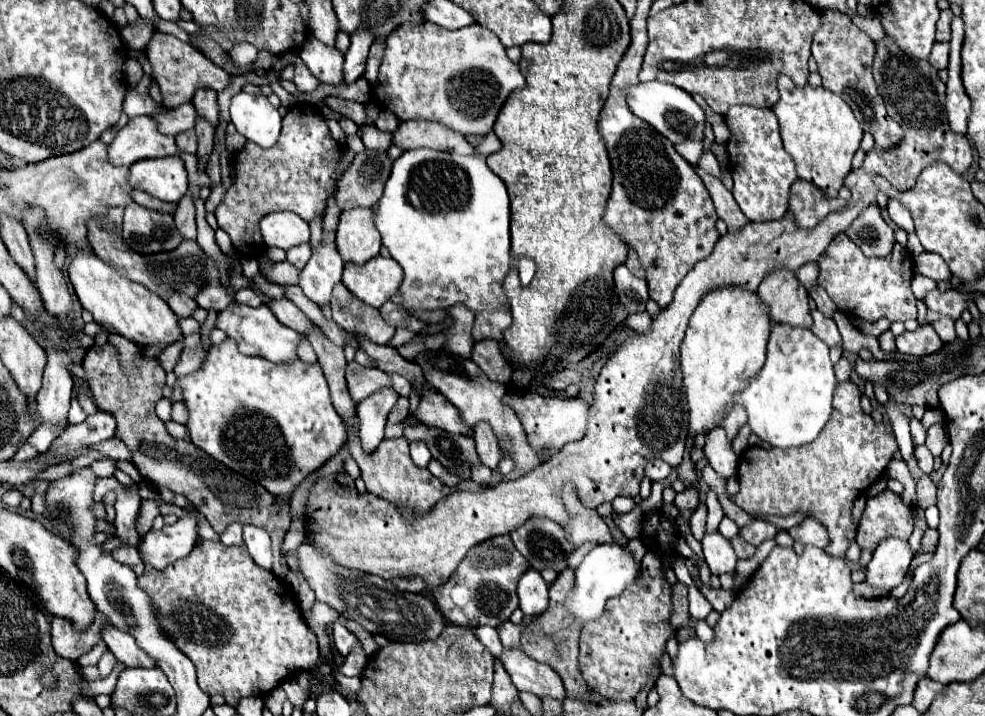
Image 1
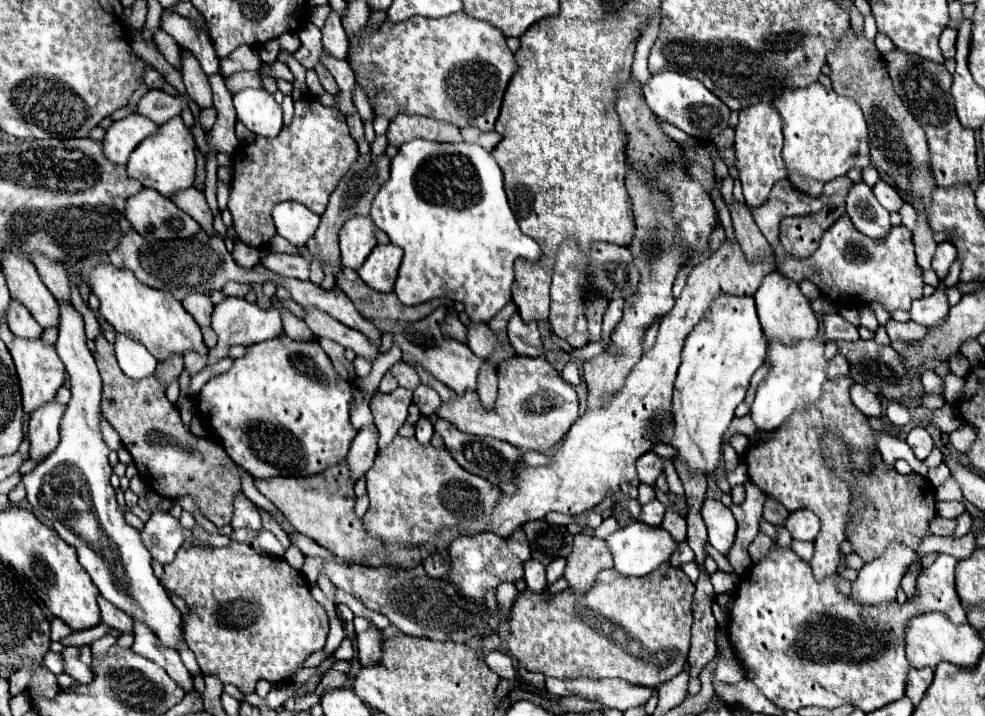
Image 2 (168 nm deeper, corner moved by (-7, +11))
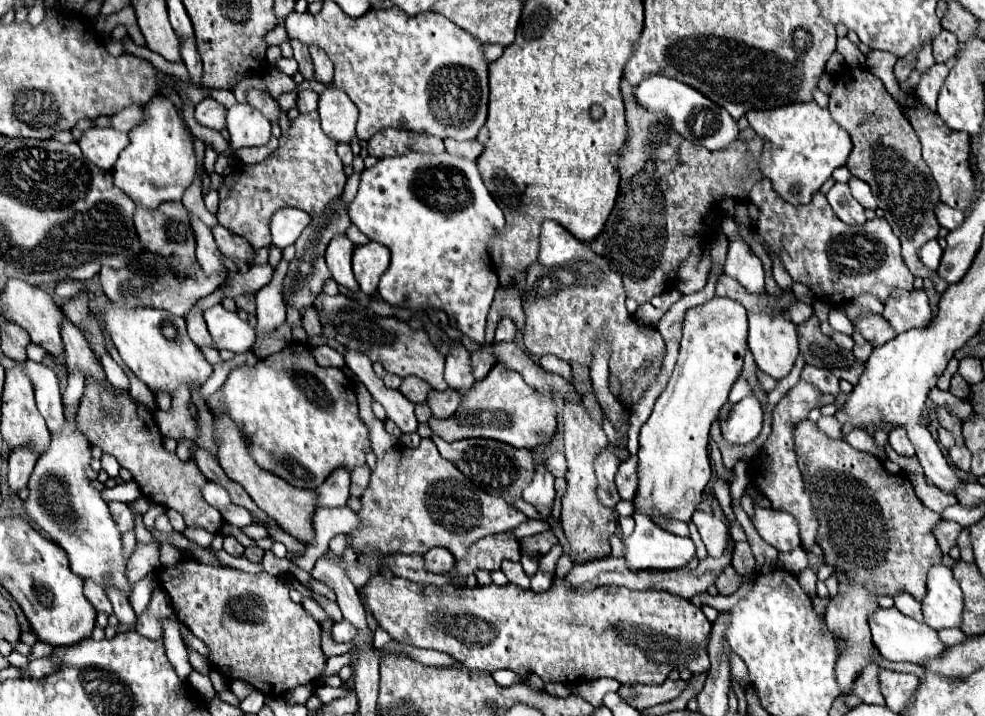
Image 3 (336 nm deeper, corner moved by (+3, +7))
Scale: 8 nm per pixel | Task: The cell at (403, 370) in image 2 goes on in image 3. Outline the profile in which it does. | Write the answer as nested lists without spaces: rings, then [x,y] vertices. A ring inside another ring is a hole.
[[[408,376],[408,378],[402,380],[402,386],[400,386],[398,390],[400,390],[410,402],[418,404],[418,402],[426,402],[426,394],[430,392],[430,386],[428,386],[424,380],[416,378],[416,376]]]

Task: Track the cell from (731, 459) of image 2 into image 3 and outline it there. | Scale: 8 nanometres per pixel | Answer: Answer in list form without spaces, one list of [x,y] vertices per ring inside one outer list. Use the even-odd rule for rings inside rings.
[[[718,478],[714,483],[714,496],[718,500],[728,522],[734,522],[734,520],[736,520],[736,516],[731,505],[729,484],[721,478]]]

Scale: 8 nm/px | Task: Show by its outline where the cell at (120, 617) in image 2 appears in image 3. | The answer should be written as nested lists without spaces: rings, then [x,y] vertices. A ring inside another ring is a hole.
[[[86,582],[84,584],[84,596],[88,598],[88,602],[96,608],[96,612],[104,612],[104,614],[112,614],[112,604],[108,600],[108,596],[96,586],[96,584],[90,584]]]

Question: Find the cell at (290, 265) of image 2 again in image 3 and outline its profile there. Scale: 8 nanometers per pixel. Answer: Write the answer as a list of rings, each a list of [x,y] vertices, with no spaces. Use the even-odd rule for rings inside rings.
[[[260,264],[260,266],[250,266],[248,274],[236,274],[236,278],[226,280],[226,294],[228,298],[246,294],[246,292],[258,292],[264,288],[274,276],[274,268],[270,264]]]

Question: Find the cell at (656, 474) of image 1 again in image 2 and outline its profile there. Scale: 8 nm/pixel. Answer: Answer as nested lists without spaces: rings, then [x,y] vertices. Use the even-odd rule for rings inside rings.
[[[646,452],[636,460],[636,472],[642,484],[654,486],[656,478],[662,474],[662,460],[654,452]]]

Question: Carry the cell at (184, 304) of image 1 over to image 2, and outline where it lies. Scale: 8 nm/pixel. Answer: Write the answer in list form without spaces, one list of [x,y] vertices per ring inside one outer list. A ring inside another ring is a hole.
[[[190,294],[182,306],[194,316],[194,320],[198,322],[198,326],[210,326],[210,316],[212,316],[212,302],[210,302],[210,296],[208,294]]]

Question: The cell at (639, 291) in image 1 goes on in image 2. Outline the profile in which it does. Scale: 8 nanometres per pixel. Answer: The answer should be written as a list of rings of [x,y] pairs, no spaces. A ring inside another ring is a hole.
[[[572,238],[564,240],[558,248],[556,254],[556,264],[554,264],[554,276],[552,276],[552,286],[550,286],[550,316],[548,316],[548,326],[550,330],[564,338],[572,348],[582,348],[590,342],[588,338],[588,324],[586,324],[586,314],[584,314],[584,294],[588,288],[594,288],[602,292],[604,298],[614,300],[614,298],[626,298],[632,296],[636,286],[638,286],[638,270],[632,262],[632,254],[624,246],[614,246],[614,244],[592,244],[590,254],[582,254]]]

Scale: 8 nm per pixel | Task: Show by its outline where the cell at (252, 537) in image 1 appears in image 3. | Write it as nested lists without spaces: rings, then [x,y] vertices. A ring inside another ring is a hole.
[[[208,482],[208,484],[204,486],[204,492],[202,492],[202,494],[204,494],[204,500],[210,502],[218,512],[224,512],[224,510],[232,504],[228,492],[226,492],[222,486],[214,484],[214,482]]]

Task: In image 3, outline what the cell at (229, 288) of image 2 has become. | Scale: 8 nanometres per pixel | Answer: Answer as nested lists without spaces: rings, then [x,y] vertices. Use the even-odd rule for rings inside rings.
[[[242,294],[242,296],[236,296],[234,298],[236,306],[246,310],[248,314],[254,314],[256,312],[256,302],[254,302],[254,294]]]

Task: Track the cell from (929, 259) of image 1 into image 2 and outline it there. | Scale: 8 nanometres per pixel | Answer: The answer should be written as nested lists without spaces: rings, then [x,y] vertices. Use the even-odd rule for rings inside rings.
[[[940,242],[936,248],[936,254],[932,258],[932,270],[938,274],[938,278],[946,278],[950,264],[956,260],[956,248],[952,242]]]

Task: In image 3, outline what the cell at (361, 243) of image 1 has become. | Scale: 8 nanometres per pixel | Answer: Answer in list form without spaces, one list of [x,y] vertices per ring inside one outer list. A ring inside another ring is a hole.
[[[336,234],[328,248],[326,248],[326,264],[332,272],[332,278],[336,284],[356,292],[358,282],[352,276],[352,252],[354,252],[354,242],[346,234]]]

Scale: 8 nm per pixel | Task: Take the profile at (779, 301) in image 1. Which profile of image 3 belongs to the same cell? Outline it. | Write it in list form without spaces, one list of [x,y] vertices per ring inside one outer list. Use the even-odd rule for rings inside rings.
[[[766,308],[766,310],[754,310],[748,312],[748,348],[754,354],[754,360],[762,372],[772,376],[774,380],[780,380],[790,374],[794,360],[798,356],[798,330],[792,320],[786,318],[786,314],[778,308]]]

